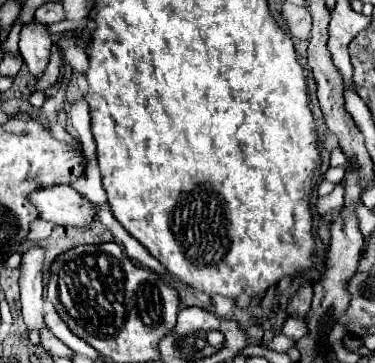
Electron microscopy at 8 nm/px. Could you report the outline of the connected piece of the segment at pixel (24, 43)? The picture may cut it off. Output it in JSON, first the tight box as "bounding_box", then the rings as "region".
{"bounding_box":[20,20,52,76],"region":[[[32,20],[32,22],[22,26],[22,30],[20,30],[20,54],[34,76],[42,74],[44,68],[48,66],[50,48],[52,48],[52,38],[50,38],[46,24]]]}

